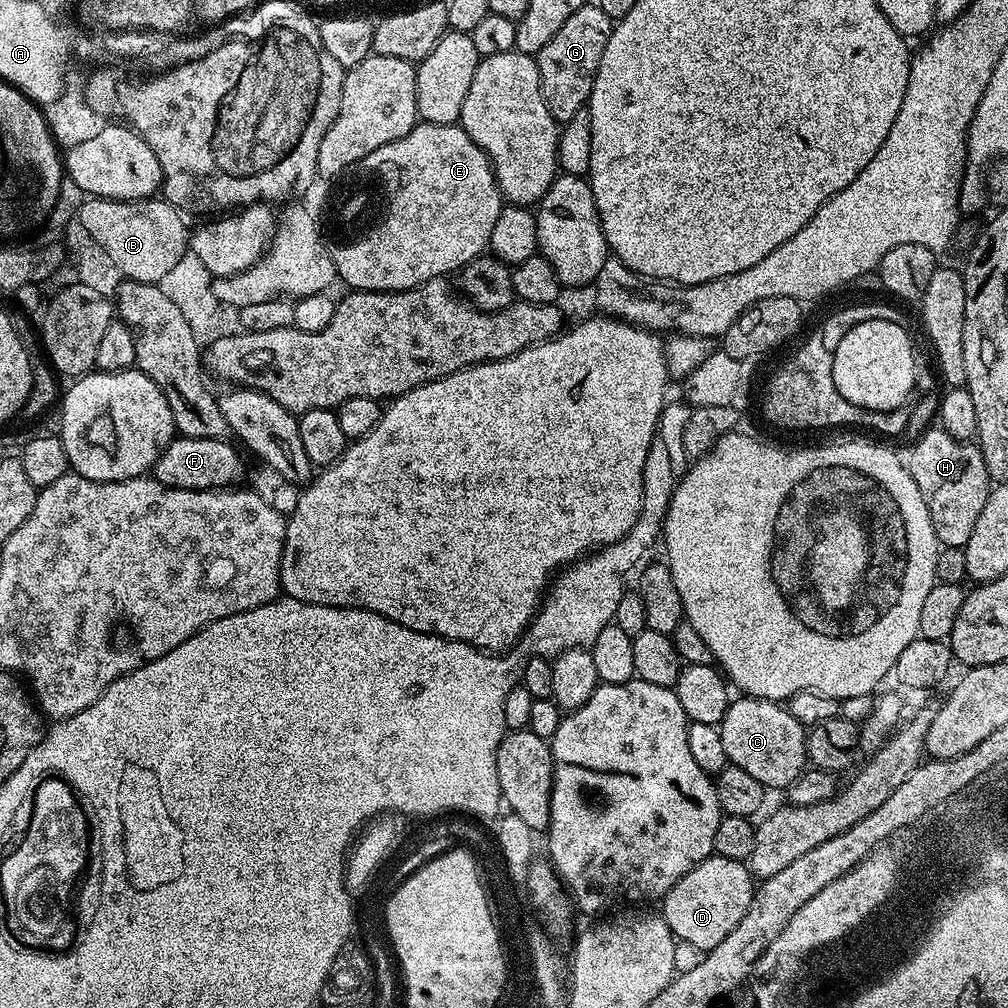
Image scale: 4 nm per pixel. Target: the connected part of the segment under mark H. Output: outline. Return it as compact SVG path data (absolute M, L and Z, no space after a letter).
M932 426L910 450L912 453L906 456L908 473L918 482L918 490L922 490L922 502L930 510L934 534L945 549L963 549L970 534L974 534L974 522L978 522L978 514L982 514L990 491L986 462L979 447L972 442L954 440L943 428Z

